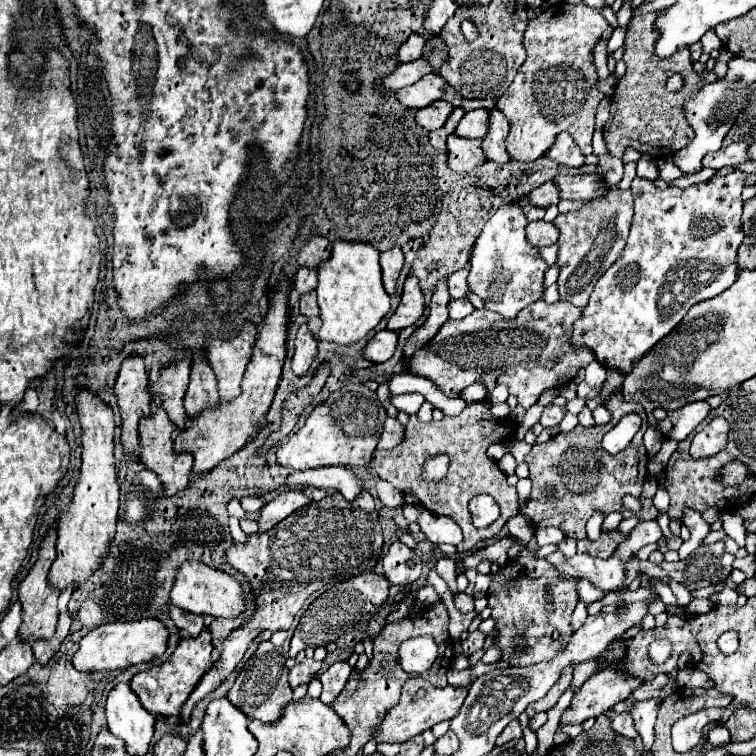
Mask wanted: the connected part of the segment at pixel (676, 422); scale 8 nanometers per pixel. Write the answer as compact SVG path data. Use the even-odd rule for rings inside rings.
M691 402L679 410L667 412L667 418L663 422L657 422L657 428L665 438L681 442L699 426L699 422L709 412L711 412L709 402Z

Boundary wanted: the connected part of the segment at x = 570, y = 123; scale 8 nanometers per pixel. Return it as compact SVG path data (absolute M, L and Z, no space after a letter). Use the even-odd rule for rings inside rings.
M583 2L553 4L529 22L529 26L525 30L525 40L523 40L525 50L527 50L527 60L519 68L513 84L497 100L497 108L511 122L511 134L507 136L507 142L505 142L511 158L515 158L519 162L533 162L533 160L541 158L551 148L557 134L563 130L571 132L573 140L577 142L577 146L583 150L585 156L593 152L591 138L593 138L593 130L595 130L595 112L597 112L599 102L603 100L603 92L597 86L599 74L597 74L597 68L593 62L593 48L595 48L597 40L601 38L601 34L607 30L607 26L609 24L607 24L605 16L601 14L601 10L591 8Z

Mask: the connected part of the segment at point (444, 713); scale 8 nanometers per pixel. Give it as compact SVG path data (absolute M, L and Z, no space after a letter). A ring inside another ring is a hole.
M422 678L408 680L401 691L401 704L395 706L395 710L391 710L391 714L387 714L387 718L383 720L383 726L379 726L379 730L377 730L377 734L375 734L375 742L399 742L399 744L401 744L401 742L411 740L413 736L417 736L417 734L421 734L421 732L433 728L435 724L439 724L439 722L443 722L443 720L451 720L451 718L455 718L455 716L459 714L459 708L463 706L463 700L465 700L465 696L467 696L467 692L469 692L469 686L471 686L471 682L469 682L467 686L457 686L457 688L455 688L455 686L436 688L432 686L430 682L422 680ZM420 686L426 691L425 698L413 702L412 693L417 693Z

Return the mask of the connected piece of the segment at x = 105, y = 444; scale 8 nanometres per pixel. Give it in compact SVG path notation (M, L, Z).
M81 390L75 400L83 428L83 466L73 492L73 502L67 508L67 512L63 512L57 530L57 558L49 572L49 584L59 592L63 592L69 586L83 586L87 578L103 564L109 552L109 544L115 536L119 512L119 486L115 480L113 458L113 412L89 390Z

